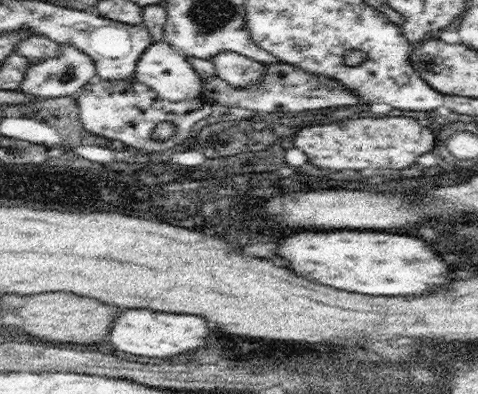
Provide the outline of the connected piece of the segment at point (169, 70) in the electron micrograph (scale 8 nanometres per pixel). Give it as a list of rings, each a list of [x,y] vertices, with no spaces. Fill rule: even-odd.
[[[165,40],[153,41],[152,45],[146,48],[137,61],[133,76],[140,83],[153,89],[162,99],[173,102],[197,98],[201,95],[203,86],[201,77],[196,73],[187,56]]]

